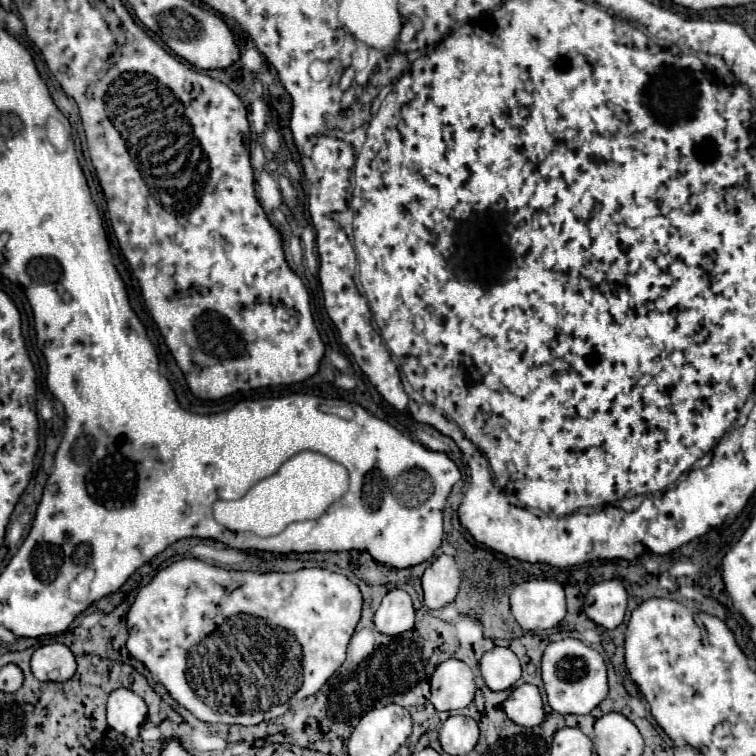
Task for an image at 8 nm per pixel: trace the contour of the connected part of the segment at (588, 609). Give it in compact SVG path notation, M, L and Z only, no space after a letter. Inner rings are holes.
M620 579L602 581L590 587L584 597L584 613L604 629L616 629L626 615L628 593Z

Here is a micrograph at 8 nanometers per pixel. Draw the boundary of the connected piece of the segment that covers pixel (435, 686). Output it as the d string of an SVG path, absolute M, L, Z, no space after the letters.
M448 659L430 679L432 705L438 711L458 711L472 703L476 685L470 667L458 659Z

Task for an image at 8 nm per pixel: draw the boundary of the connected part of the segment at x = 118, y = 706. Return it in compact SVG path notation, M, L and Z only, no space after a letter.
M116 689L108 699L106 721L116 733L128 739L136 739L142 723L146 721L146 713L148 709L142 697L128 689Z

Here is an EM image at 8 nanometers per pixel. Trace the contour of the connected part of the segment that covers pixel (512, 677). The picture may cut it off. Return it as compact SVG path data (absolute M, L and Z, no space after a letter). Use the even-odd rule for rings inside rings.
M494 647L480 659L480 671L492 691L504 691L520 679L520 661L508 647Z

